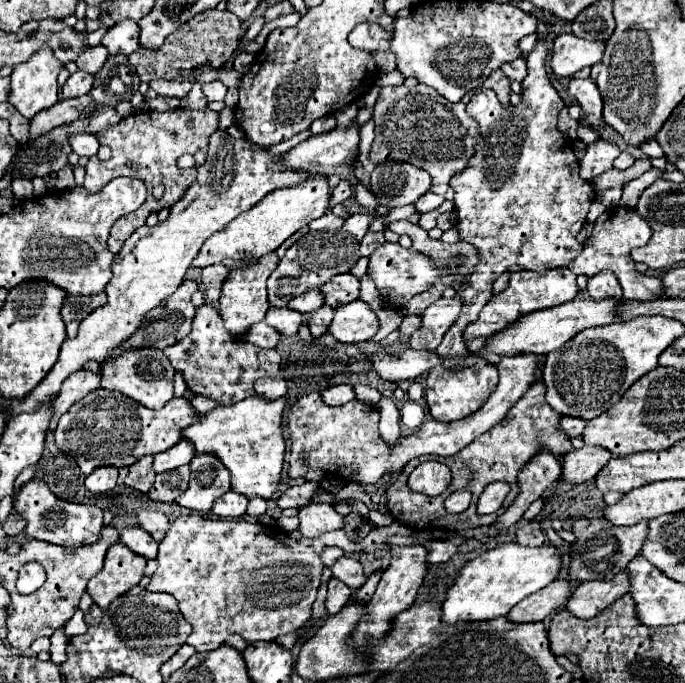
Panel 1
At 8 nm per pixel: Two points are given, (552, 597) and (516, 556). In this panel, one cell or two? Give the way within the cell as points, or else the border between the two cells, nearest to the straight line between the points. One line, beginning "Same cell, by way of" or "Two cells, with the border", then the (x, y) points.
Two cells, with the border (506, 616), (520, 601), (532, 596), (534, 593), (540, 592), (557, 580)

